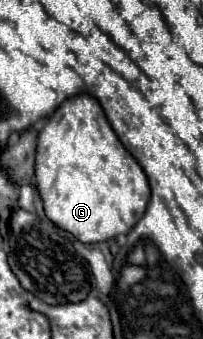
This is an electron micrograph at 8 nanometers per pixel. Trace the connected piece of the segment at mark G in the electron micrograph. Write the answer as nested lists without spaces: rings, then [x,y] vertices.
[[[88,93],[66,99],[40,131],[36,185],[48,219],[82,243],[98,243],[128,233],[144,215],[150,199],[142,167],[112,131],[98,99]]]

